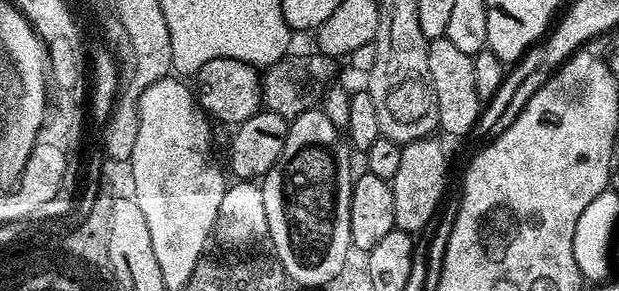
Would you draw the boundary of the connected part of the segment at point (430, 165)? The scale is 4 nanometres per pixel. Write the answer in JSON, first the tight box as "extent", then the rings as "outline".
{"extent":[391,137,448,233],"outline":[[[435,137],[418,139],[402,146],[399,171],[391,182],[395,229],[421,233],[433,218],[446,188],[448,164],[441,144]]]}

